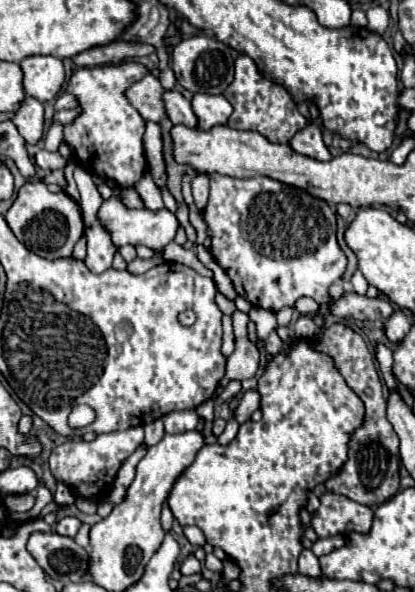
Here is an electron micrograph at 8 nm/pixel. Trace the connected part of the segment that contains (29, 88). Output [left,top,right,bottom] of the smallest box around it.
[19,55,65,103]

